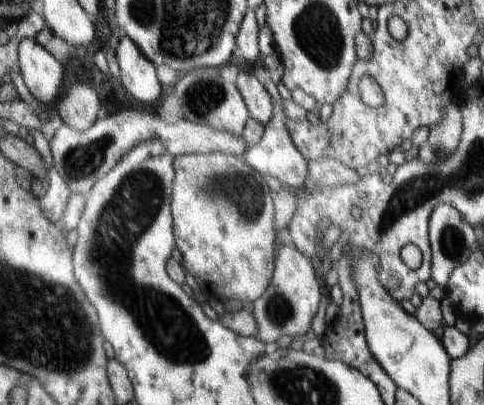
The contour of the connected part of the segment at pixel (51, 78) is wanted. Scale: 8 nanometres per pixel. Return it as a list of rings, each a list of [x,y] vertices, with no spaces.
[[[34,39],[19,43],[20,72],[31,95],[43,103],[55,103],[65,89],[61,62]]]

